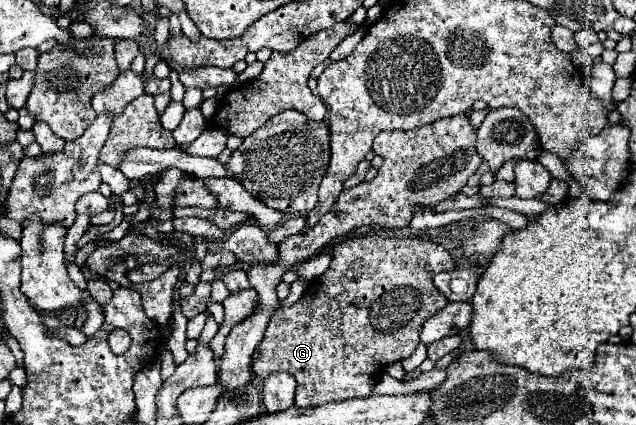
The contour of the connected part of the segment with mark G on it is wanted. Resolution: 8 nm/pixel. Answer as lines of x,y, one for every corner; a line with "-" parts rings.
361,234
337,242
329,270
317,280
311,280
307,292
293,306
279,308
271,318
265,338
257,346
259,356
253,362
255,374
265,380
271,372
289,372
297,380
297,408
371,396
381,372
391,362
411,356
419,344
421,324
447,304
447,298
435,288
433,276
451,271
455,265
453,256
441,244
421,238

